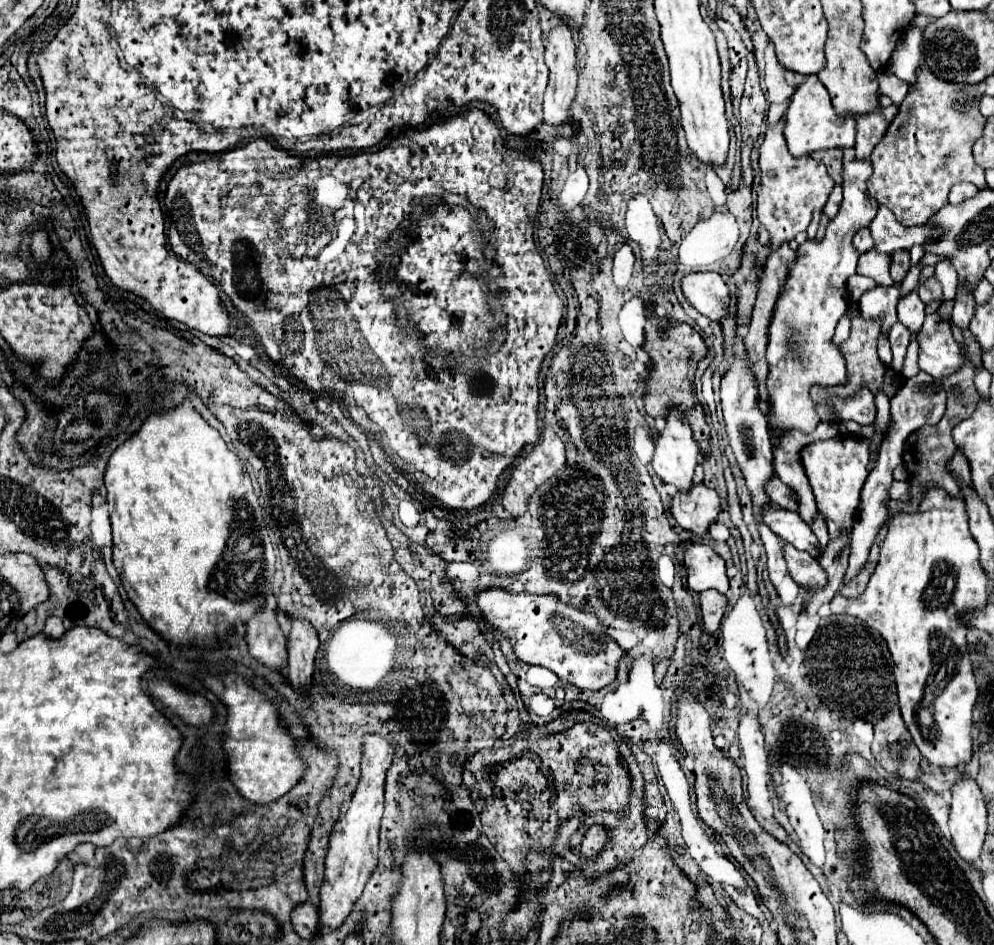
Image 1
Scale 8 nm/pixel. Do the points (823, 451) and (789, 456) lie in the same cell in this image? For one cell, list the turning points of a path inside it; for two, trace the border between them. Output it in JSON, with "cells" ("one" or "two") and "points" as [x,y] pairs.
{"cells":"two","points":[[818,511],[811,485],[809,484],[803,463],[800,461],[800,455],[805,446],[840,435]]}

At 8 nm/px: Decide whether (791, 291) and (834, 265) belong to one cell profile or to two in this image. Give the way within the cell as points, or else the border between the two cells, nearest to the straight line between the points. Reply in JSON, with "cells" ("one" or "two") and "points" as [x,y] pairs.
{"cells":"one","points":[[814,299]]}

